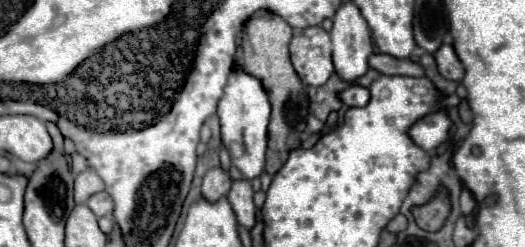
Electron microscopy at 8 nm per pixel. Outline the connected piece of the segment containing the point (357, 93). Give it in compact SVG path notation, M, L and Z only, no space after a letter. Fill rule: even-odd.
M349 86L339 96L347 106L363 106L369 100L369 90L363 86Z

